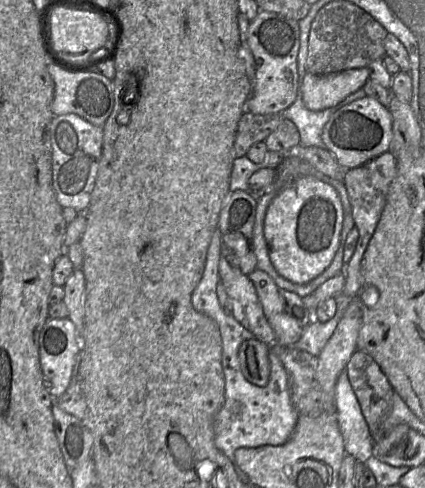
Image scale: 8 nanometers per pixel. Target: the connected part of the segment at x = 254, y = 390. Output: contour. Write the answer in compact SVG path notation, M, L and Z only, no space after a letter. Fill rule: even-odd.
M217 227L209 244L203 275L192 293L192 306L212 318L219 326L222 339L222 368L225 377L225 403L214 418L214 443L235 466L234 453L241 447L279 446L291 437L297 424L299 412L291 400L289 379L284 365L274 351L269 350L270 378L265 387L248 382L242 374L238 352L241 344L255 338L232 315L219 304L217 284L220 281L219 262L222 250L221 232Z

